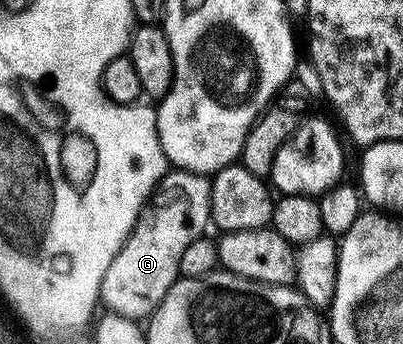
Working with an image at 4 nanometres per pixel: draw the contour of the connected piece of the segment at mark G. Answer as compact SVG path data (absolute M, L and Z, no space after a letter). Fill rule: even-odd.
M169 170L160 180L150 203L151 206L141 211L136 230L124 242L118 257L110 261L110 269L106 269L106 277L102 277L98 298L103 306L104 303L108 306L105 308L111 314L137 321L147 320L164 300L180 275L186 245L201 238L207 232L204 230L210 227L212 184L209 176L197 175L194 171Z

